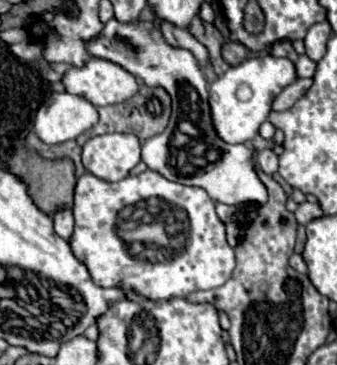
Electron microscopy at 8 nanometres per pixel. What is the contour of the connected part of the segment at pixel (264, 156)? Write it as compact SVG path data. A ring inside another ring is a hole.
M264 149L258 153L256 157L256 163L260 165L260 169L266 173L266 175L274 175L278 171L278 157L272 153L272 149Z

